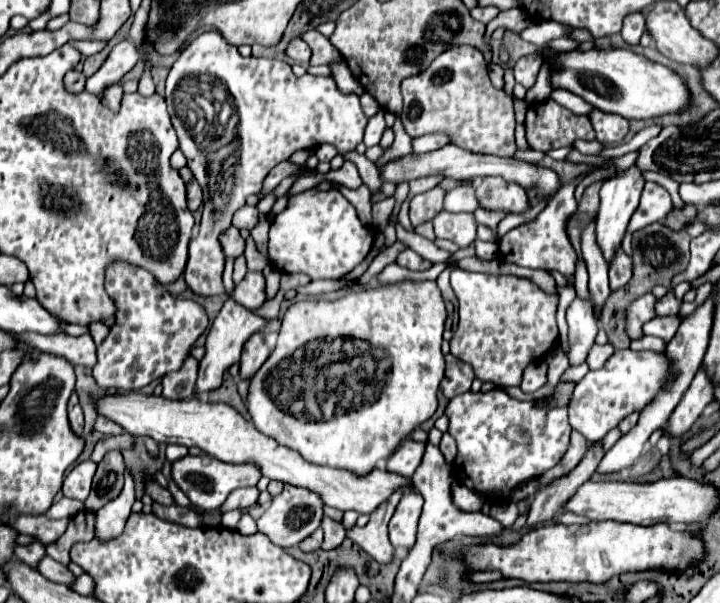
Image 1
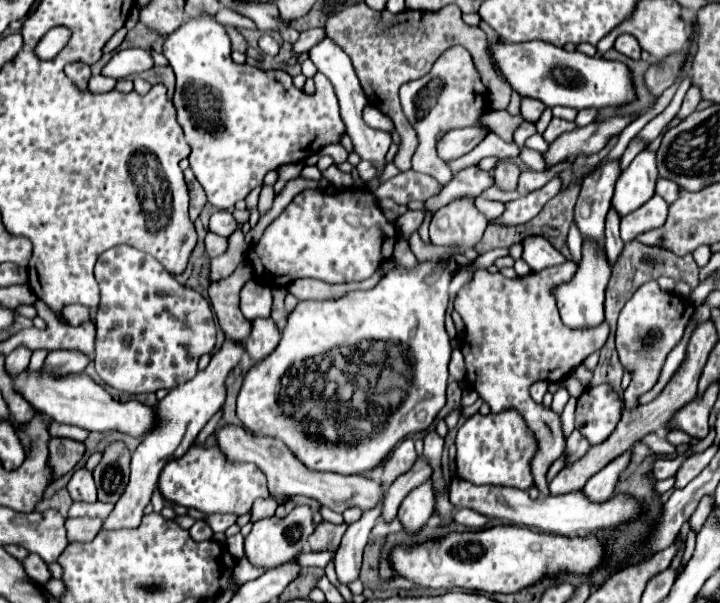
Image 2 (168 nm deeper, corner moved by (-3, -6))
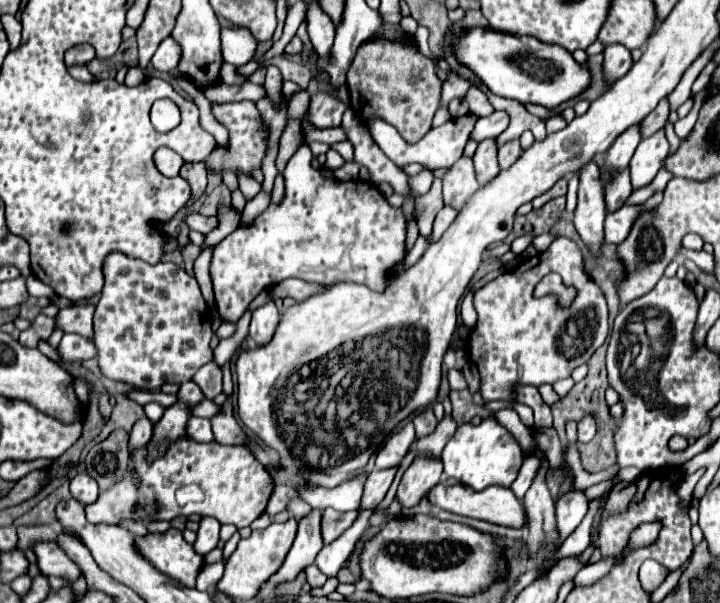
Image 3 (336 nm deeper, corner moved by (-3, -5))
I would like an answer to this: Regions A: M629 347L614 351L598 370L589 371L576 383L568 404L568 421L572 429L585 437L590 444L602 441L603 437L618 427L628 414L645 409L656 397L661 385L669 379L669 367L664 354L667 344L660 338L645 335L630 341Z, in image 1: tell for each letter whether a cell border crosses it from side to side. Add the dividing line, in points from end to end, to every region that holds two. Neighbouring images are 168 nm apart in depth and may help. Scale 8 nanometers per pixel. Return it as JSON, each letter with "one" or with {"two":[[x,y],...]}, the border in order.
{"A":{"two":[[628,347],[639,351],[658,350],[663,352]]}}

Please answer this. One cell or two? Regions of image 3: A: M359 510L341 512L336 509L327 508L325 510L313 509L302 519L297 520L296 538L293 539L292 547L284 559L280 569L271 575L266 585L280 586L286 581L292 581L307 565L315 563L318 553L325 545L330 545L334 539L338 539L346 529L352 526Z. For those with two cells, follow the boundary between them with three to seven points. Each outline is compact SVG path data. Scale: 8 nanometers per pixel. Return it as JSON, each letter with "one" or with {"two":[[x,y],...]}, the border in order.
{"A":{"two":[[323,510],[320,520],[320,534],[324,545]]}}

